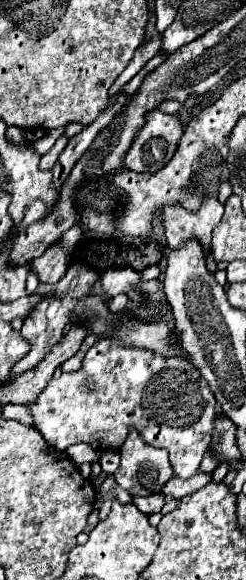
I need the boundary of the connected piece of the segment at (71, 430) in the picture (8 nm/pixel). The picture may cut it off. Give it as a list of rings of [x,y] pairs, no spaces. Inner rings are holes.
[[[106,338],[86,352],[78,372],[52,378],[38,402],[28,408],[34,414],[36,430],[60,452],[76,442],[86,442],[94,450],[120,450],[128,426],[136,426],[146,442],[170,452],[174,474],[184,480],[200,468],[218,414],[208,382],[188,358],[158,356],[154,350],[132,348]],[[88,378],[94,378],[94,390],[86,388]]]

